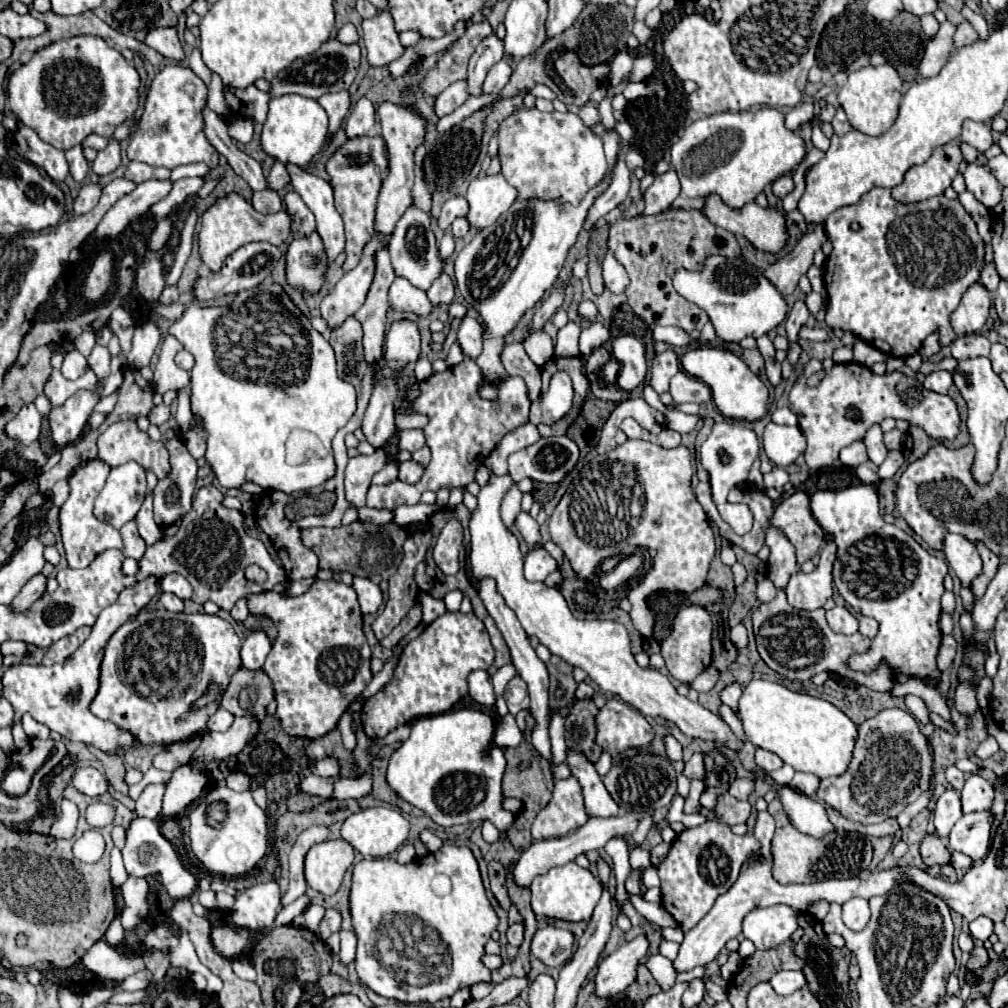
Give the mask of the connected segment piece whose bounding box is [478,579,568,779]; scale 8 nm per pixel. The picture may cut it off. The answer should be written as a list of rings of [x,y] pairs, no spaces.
[[[482,579],[482,581],[478,583],[478,595],[480,595],[480,599],[482,599],[482,603],[486,605],[490,617],[496,621],[498,629],[502,631],[502,635],[504,635],[504,639],[506,639],[506,643],[508,643],[508,647],[510,647],[510,653],[512,653],[512,663],[514,663],[518,675],[520,675],[520,677],[526,681],[526,685],[528,685],[528,691],[530,691],[530,715],[532,715],[534,721],[536,721],[536,723],[534,723],[534,729],[532,729],[530,741],[532,741],[534,749],[550,763],[550,771],[552,771],[554,779],[568,779],[568,765],[566,765],[566,763],[554,763],[554,761],[552,761],[552,751],[550,751],[550,735],[548,735],[550,711],[548,711],[548,671],[546,671],[546,665],[536,657],[534,649],[532,649],[530,643],[528,643],[528,635],[526,635],[526,631],[522,629],[520,621],[516,619],[514,611],[504,603],[502,595],[496,591],[496,581],[494,581],[494,579]]]

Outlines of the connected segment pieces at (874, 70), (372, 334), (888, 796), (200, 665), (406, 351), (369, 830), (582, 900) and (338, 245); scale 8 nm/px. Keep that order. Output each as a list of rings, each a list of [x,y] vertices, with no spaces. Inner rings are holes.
[[[884,63],[880,67],[862,67],[858,73],[852,73],[846,81],[846,85],[838,91],[838,101],[844,107],[848,121],[854,129],[866,133],[866,135],[882,135],[892,127],[898,115],[900,99],[902,99],[902,79],[898,77],[898,71]]]
[[[380,249],[376,253],[376,277],[368,291],[366,303],[356,311],[356,319],[364,327],[364,351],[366,361],[376,367],[382,355],[384,343],[384,327],[386,327],[386,313],[388,313],[388,289],[394,281],[394,271],[390,265],[388,249]]]
[[[892,707],[858,727],[854,759],[848,771],[840,777],[822,779],[816,793],[824,803],[840,811],[842,817],[872,825],[896,817],[906,805],[914,803],[920,793],[928,789],[932,765],[928,741],[920,733],[916,719],[908,711]]]
[[[164,607],[152,613],[142,611],[138,619],[126,621],[108,641],[100,691],[90,709],[96,717],[128,729],[138,745],[192,737],[206,727],[208,717],[218,709],[218,701],[194,713],[190,713],[190,705],[206,691],[210,681],[220,683],[222,691],[228,687],[230,677],[242,665],[240,649],[242,639],[218,615],[170,613]]]
[[[414,321],[394,323],[386,335],[386,359],[392,371],[400,371],[406,363],[420,355],[420,333]]]
[[[370,807],[350,815],[342,825],[346,839],[364,857],[388,857],[408,839],[408,821],[390,807]]]
[[[570,863],[564,867],[554,867],[546,875],[538,875],[532,881],[530,891],[532,891],[532,909],[538,919],[548,917],[554,921],[578,923],[578,921],[588,921],[592,917],[592,911],[602,895],[602,885],[592,875],[592,871],[578,867],[576,863]]]
[[[286,163],[286,171],[290,175],[290,183],[294,191],[302,197],[308,209],[316,215],[318,235],[324,243],[324,253],[328,265],[334,265],[336,257],[344,249],[344,223],[334,207],[334,195],[330,183],[312,175],[292,163]]]

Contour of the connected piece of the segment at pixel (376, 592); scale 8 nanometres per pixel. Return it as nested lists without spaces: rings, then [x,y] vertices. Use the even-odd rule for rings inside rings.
[[[354,577],[352,581],[352,589],[358,593],[358,601],[360,601],[360,609],[362,613],[376,613],[380,603],[382,603],[382,591],[378,585],[374,585],[370,579],[362,579],[362,577]]]

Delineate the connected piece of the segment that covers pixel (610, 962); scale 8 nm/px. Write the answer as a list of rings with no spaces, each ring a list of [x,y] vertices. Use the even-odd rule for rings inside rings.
[[[642,933],[622,945],[616,953],[598,963],[596,993],[598,997],[612,997],[636,981],[636,967],[648,955],[648,935]]]

